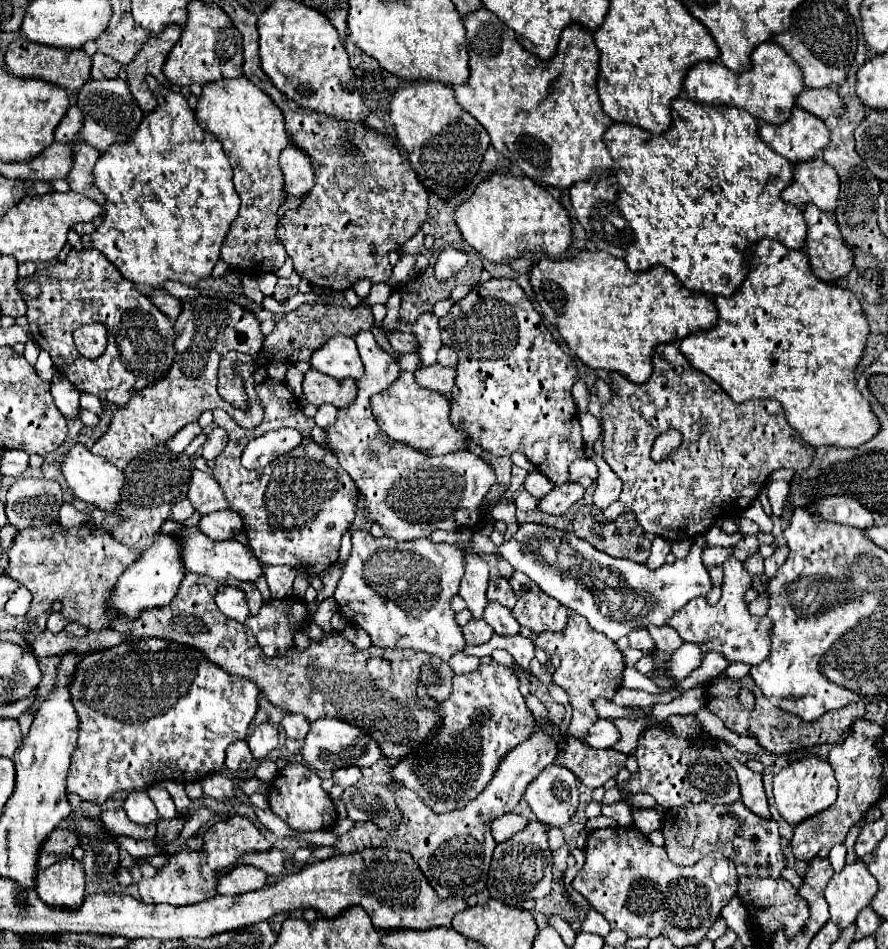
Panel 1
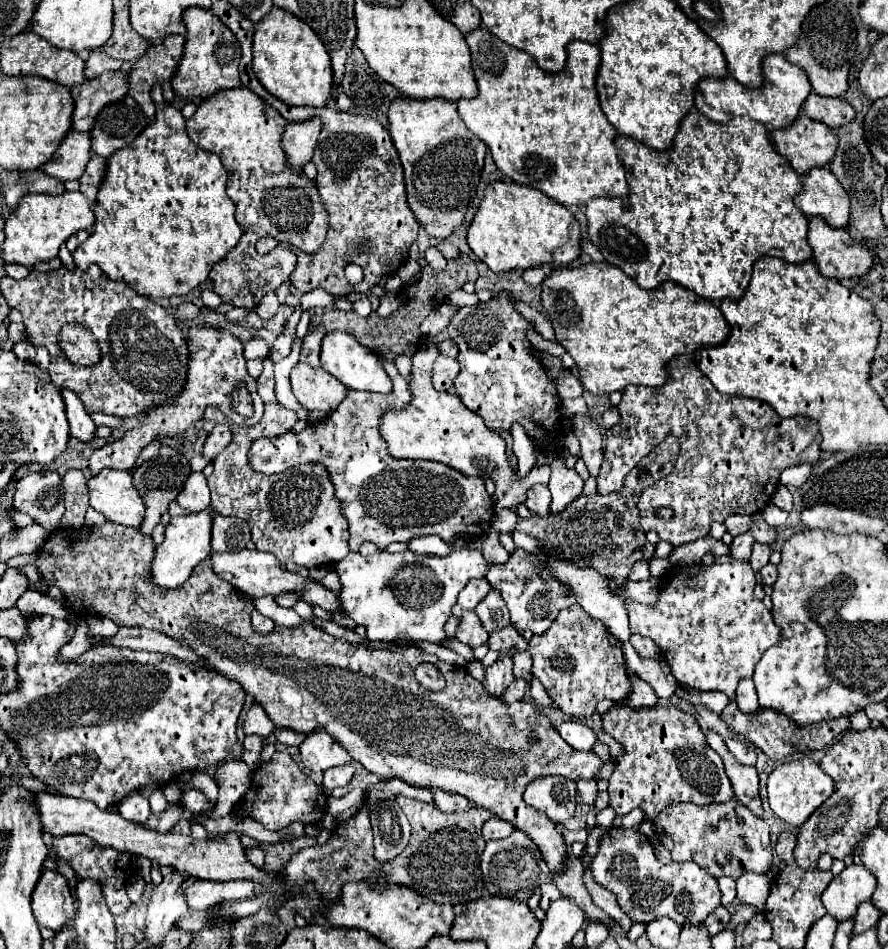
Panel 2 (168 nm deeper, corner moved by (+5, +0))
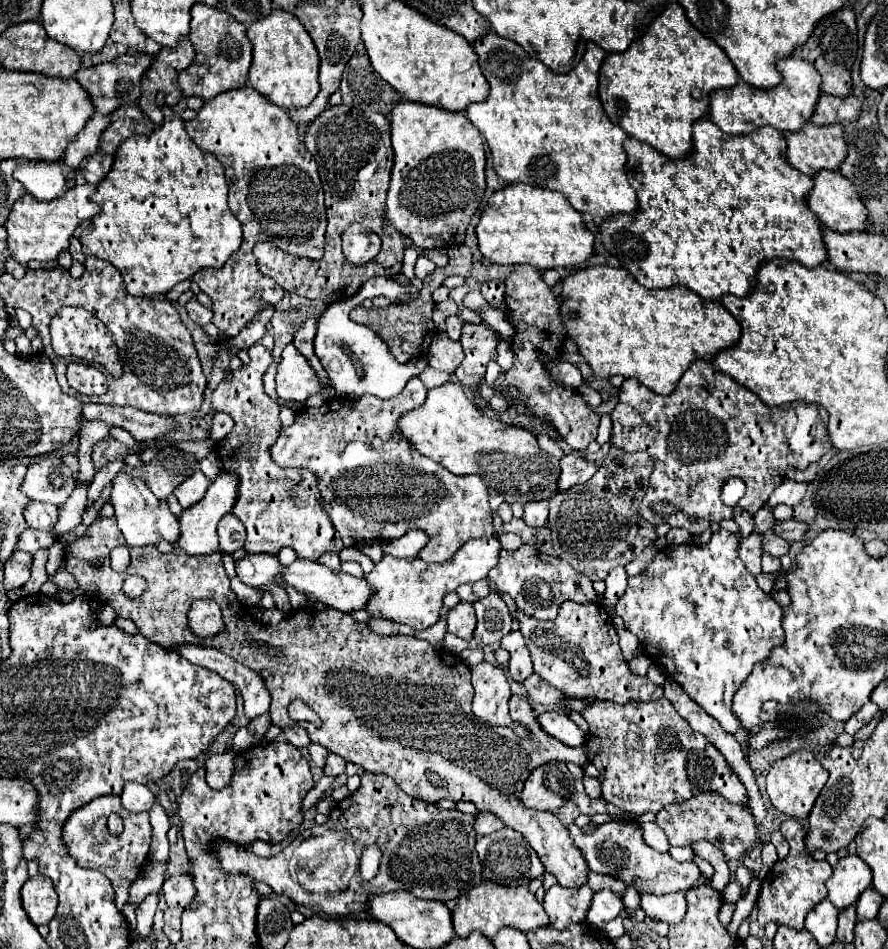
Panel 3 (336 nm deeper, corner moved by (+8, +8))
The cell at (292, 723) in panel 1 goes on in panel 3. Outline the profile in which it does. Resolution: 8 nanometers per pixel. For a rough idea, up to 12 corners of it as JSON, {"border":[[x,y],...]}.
{"border":[[300,726],[286,728],[284,738],[296,748],[310,744],[308,732]]}

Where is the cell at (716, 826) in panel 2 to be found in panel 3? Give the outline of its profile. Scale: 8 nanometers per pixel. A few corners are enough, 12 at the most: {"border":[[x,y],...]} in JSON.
{"border":[[704,792],[658,812],[672,846],[708,840],[728,858],[754,844],[750,810]]}

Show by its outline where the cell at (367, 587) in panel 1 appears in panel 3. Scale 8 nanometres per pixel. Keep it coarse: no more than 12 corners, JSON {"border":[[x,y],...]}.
{"border":[[496,536],[446,564],[384,556],[364,578],[368,612],[426,630],[442,598],[488,576]]}

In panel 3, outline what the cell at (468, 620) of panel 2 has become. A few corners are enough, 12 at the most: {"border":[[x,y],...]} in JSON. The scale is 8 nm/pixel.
{"border":[[458,602],[448,612],[448,632],[472,640],[476,614]]}

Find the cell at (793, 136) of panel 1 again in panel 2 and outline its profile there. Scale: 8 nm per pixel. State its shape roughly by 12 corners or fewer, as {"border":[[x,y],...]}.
{"border":[[805,114],[771,132],[771,144],[799,176],[827,166],[835,132]]}

